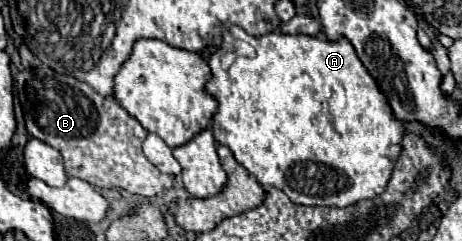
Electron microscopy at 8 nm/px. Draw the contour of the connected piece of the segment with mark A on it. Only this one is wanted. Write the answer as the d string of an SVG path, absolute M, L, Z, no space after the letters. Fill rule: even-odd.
M240 27L224 33L222 47L210 57L212 79L208 93L218 99L218 113L210 121L214 139L228 145L236 161L244 165L264 187L284 191L298 205L346 207L360 199L380 195L400 157L404 123L392 117L392 109L374 77L364 69L348 39L328 41L310 35L268 33L252 37ZM234 41L246 41L256 49L256 57L238 55L228 69L222 69L222 55L230 53Z

